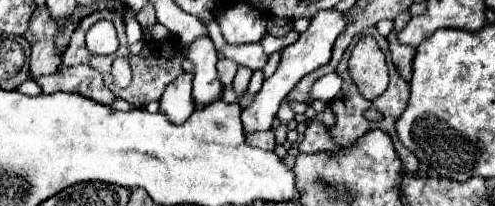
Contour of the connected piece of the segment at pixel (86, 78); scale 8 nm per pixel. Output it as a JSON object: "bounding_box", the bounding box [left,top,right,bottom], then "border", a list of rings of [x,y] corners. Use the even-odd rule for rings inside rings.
{"bounding_box":[37,65,117,105],"border":[[[75,65],[65,71],[57,71],[53,75],[39,77],[37,83],[45,93],[79,93],[83,97],[89,97],[93,101],[99,101],[103,105],[113,105],[117,99],[103,83],[103,77],[99,71],[87,67],[87,65]]]}

